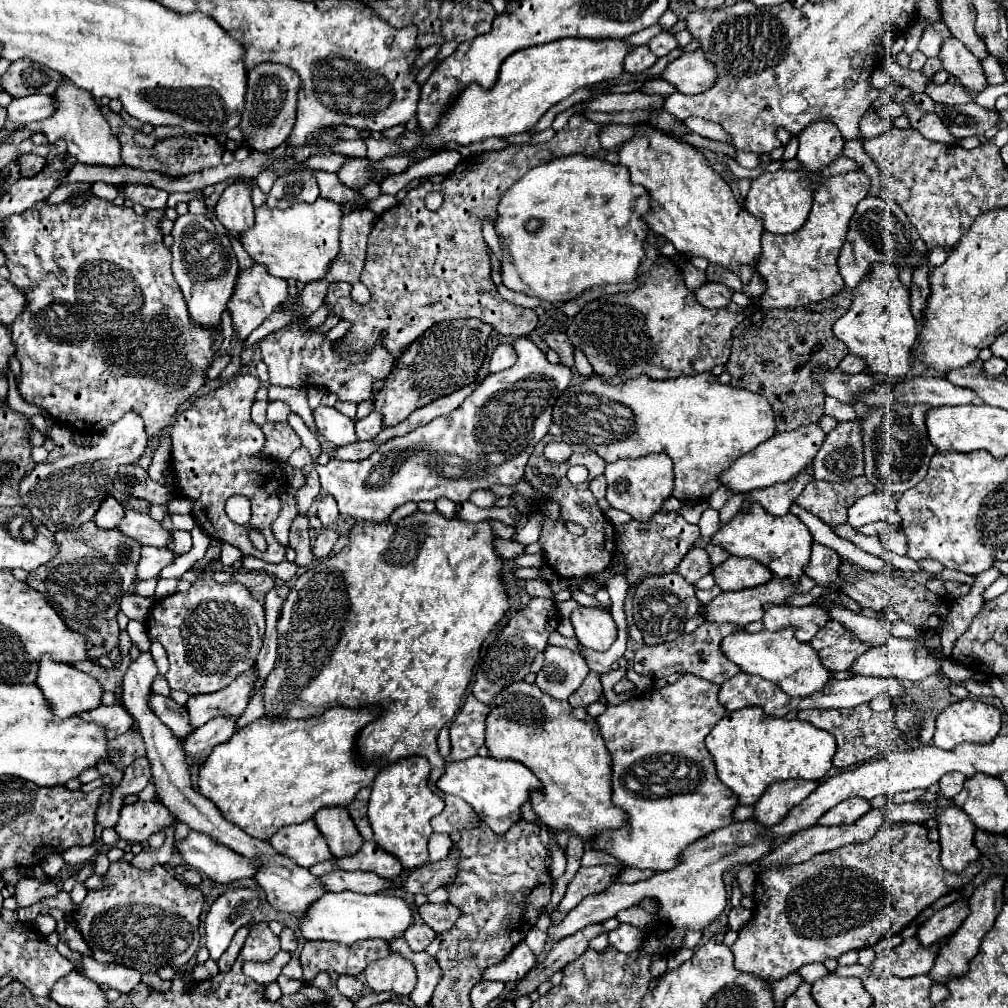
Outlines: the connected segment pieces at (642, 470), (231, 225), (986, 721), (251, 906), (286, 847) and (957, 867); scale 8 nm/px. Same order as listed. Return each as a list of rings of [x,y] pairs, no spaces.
[[[652,453],[638,459],[618,459],[614,463],[608,463],[604,477],[608,481],[608,503],[614,509],[630,513],[636,521],[648,521],[662,507],[664,499],[672,495],[674,471],[672,461],[664,453]]]
[[[238,181],[224,189],[216,203],[218,221],[232,233],[242,233],[254,225],[252,189],[248,183]]]
[[[962,699],[948,705],[936,719],[932,743],[952,749],[958,743],[990,743],[1002,725],[1000,711],[978,699]]]
[[[230,889],[214,901],[204,921],[206,947],[214,961],[218,961],[228,949],[234,933],[250,923],[258,903],[260,895],[252,889]]]
[[[314,821],[280,827],[270,839],[270,843],[280,855],[290,857],[294,863],[306,869],[314,863],[328,861],[332,857]]]
[[[936,793],[936,815],[934,815],[940,831],[942,845],[942,867],[954,873],[966,869],[968,863],[978,861],[980,851],[974,847],[974,823],[952,799]]]

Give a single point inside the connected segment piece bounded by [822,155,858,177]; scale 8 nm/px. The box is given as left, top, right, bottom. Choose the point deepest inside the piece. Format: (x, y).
(844, 164)

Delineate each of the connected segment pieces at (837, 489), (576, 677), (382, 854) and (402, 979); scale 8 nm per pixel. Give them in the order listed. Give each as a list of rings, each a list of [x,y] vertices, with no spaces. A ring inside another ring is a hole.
[[[862,475],[846,481],[812,481],[796,499],[800,507],[820,517],[826,525],[844,525],[848,519],[848,507],[862,495],[872,493],[876,487]]]
[[[546,645],[544,665],[536,675],[536,685],[542,693],[562,701],[568,699],[588,675],[588,665],[584,657],[568,647]]]
[[[364,843],[360,851],[354,855],[348,855],[344,859],[334,859],[338,869],[348,869],[348,871],[370,871],[376,873],[382,879],[398,879],[402,873],[400,861],[394,855],[388,855],[384,849],[376,847],[376,843]]]
[[[390,953],[388,959],[374,961],[364,969],[366,985],[374,993],[384,993],[392,991],[398,997],[410,995],[410,991],[416,985],[416,969],[414,965],[396,953]]]

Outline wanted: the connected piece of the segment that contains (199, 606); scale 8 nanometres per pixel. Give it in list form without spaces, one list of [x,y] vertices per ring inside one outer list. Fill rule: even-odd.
[[[194,581],[186,593],[158,599],[146,619],[150,641],[158,641],[168,653],[170,689],[188,695],[216,693],[250,671],[264,641],[264,627],[264,607],[250,591],[232,581]]]

